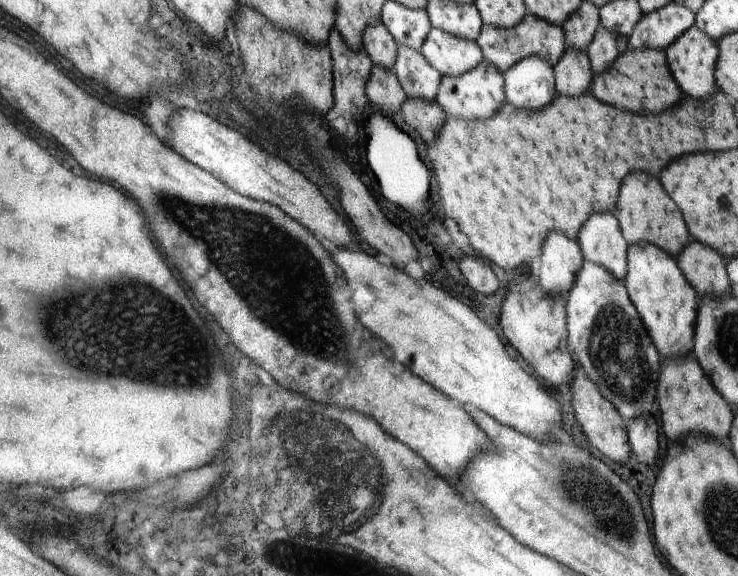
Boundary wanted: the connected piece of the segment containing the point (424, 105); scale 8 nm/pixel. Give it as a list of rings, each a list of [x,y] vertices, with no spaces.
[[[407,98],[401,106],[403,119],[417,130],[426,144],[434,144],[434,136],[443,127],[447,114],[437,100]]]

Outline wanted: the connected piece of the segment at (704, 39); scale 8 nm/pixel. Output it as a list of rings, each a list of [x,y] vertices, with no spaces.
[[[696,24],[678,38],[672,46],[666,47],[665,52],[669,68],[686,96],[706,100],[706,98],[710,98],[718,92],[720,88],[715,74],[720,50],[716,41],[712,40],[705,32],[702,32]]]

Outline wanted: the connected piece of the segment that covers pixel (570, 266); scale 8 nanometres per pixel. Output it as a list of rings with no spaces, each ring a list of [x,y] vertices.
[[[554,232],[542,248],[537,279],[549,295],[564,295],[573,284],[584,264],[584,253],[576,238]]]

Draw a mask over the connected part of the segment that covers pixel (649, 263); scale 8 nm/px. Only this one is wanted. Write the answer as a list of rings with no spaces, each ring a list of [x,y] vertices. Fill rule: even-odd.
[[[638,243],[627,248],[627,273],[624,278],[629,296],[637,307],[649,335],[663,359],[686,354],[695,342],[696,289],[688,282],[676,258],[650,243]]]

